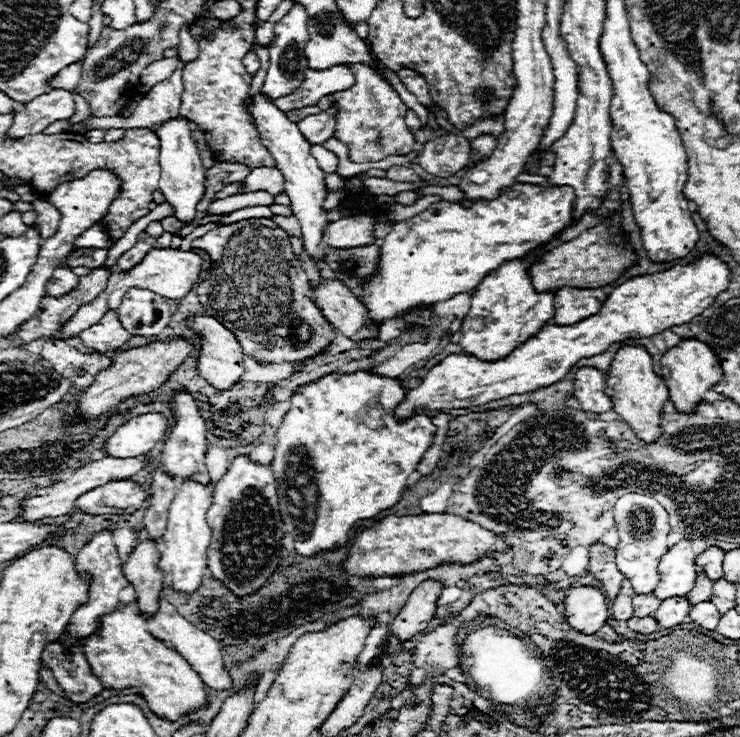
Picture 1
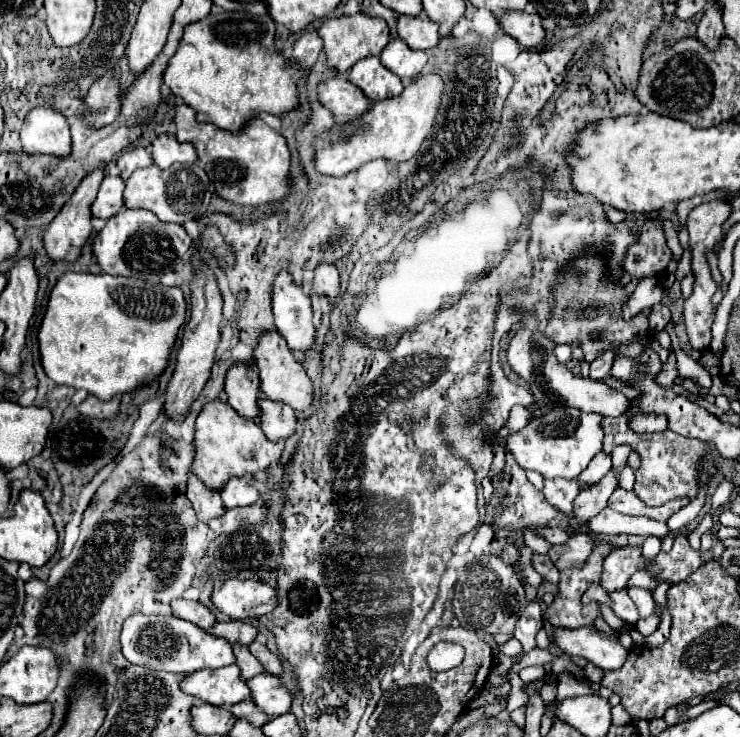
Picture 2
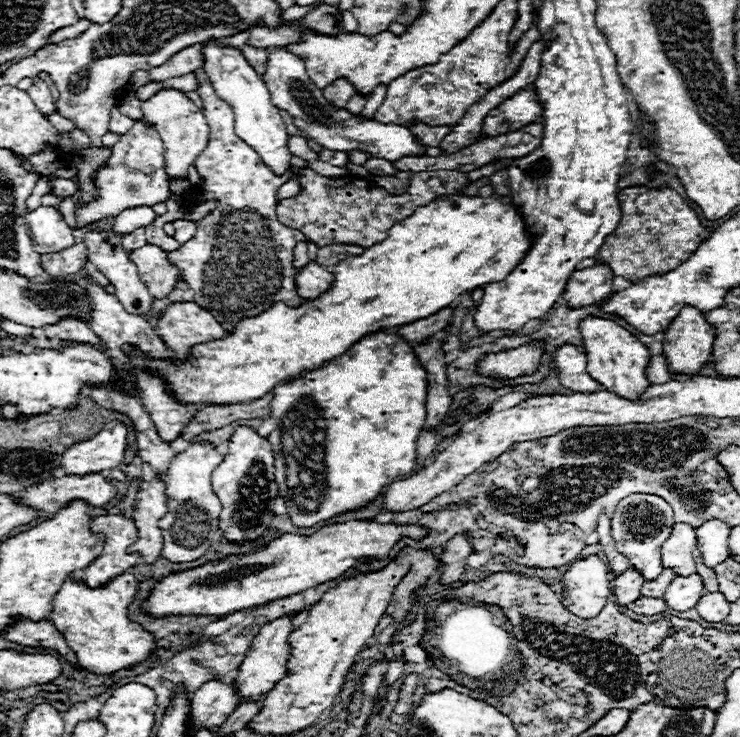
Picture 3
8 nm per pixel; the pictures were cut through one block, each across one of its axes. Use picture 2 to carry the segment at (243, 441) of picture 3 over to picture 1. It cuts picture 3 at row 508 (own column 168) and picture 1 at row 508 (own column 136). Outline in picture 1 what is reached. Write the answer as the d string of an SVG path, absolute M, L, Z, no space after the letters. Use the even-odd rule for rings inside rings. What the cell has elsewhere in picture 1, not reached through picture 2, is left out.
M236 456L228 468L228 472L216 482L212 494L212 506L208 508L206 520L212 528L212 542L208 548L208 570L214 578L226 584L236 596L246 596L262 588L262 584L276 572L280 564L280 548L284 538L284 522L278 512L278 496L276 496L276 480L270 466L256 464L248 456Z

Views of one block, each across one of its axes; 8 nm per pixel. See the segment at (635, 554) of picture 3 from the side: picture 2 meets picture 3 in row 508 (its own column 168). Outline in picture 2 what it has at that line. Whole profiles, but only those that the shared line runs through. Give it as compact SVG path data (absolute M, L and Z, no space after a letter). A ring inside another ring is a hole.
M132 614L122 626L122 654L130 664L146 666L150 670L190 674L202 668L222 668L234 664L234 654L230 642L212 636L192 622L176 616L154 616L154 614Z

